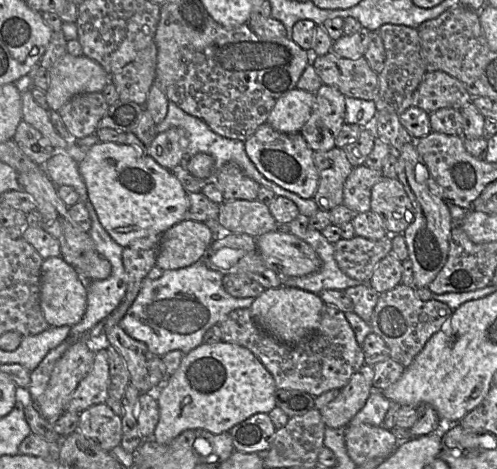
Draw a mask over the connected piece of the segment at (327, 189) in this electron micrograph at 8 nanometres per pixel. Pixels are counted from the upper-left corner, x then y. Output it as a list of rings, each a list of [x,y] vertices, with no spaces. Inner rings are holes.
[[[342,148],[313,153],[318,171],[318,188],[313,200],[319,210],[330,211],[343,203],[344,184],[354,168]]]

